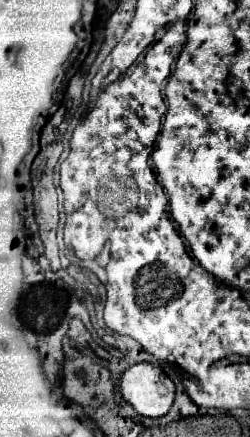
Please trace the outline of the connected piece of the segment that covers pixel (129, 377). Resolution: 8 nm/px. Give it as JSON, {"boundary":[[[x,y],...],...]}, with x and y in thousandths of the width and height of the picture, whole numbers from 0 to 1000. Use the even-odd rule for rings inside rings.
{"boundary":[[[560,828],[480,860],[488,911],[568,952],[640,957],[696,920],[696,879],[640,838]]]}

